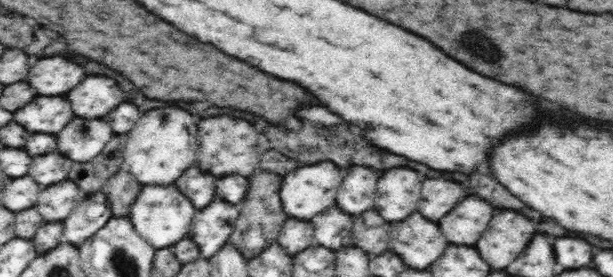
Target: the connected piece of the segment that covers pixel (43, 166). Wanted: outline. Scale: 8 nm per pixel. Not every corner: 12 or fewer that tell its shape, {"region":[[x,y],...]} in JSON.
{"region":[[33,157],[29,175],[41,185],[67,179],[71,159]]}

